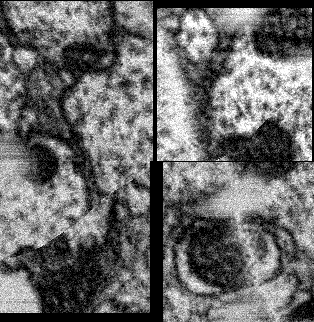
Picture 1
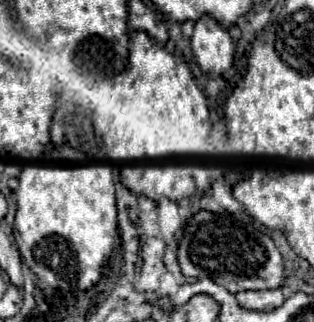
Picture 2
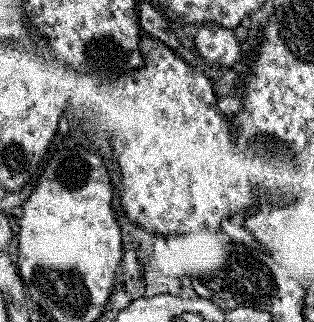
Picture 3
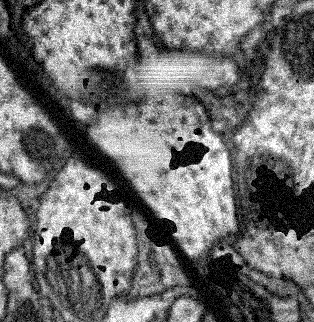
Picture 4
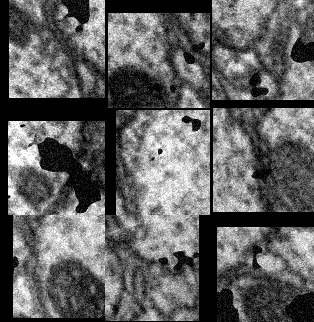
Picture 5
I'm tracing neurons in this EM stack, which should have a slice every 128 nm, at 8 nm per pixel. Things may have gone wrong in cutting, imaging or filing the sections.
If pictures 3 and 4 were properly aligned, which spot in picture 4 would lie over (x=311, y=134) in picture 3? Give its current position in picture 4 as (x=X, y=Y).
(x=304, y=148)

